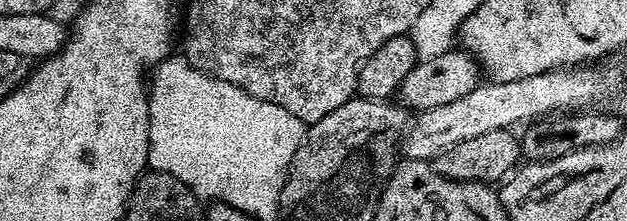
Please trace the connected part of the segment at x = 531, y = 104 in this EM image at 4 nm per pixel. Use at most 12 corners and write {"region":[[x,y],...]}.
{"region":[[593,66],[555,68],[416,113],[407,160],[589,106]]}

